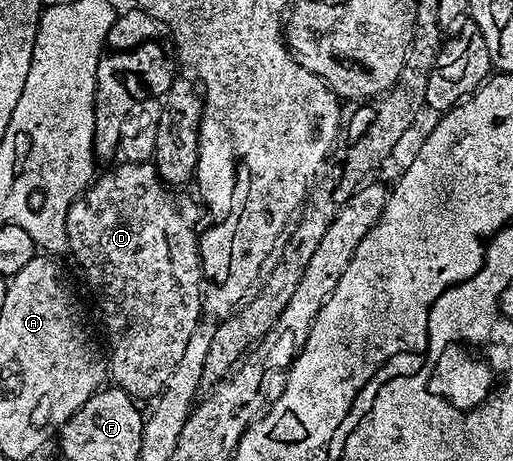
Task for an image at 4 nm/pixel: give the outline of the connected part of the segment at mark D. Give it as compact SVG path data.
M120 162L117 168L104 172L95 177L88 187L73 200L66 214L66 230L68 231L68 252L74 263L80 267L96 304L100 307L100 320L104 323L104 332L112 343L112 353L106 359L110 369L110 380L115 387L121 388L133 398L140 396L159 397L164 391L170 374L174 374L174 366L178 366L182 353L186 350L186 342L190 342L190 334L194 334L196 325L201 323L202 316L202 269L201 269L201 245L202 240L196 237L196 223L200 220L201 201L195 195L187 196L184 190L177 190L161 180L156 173L155 163L127 163Z

